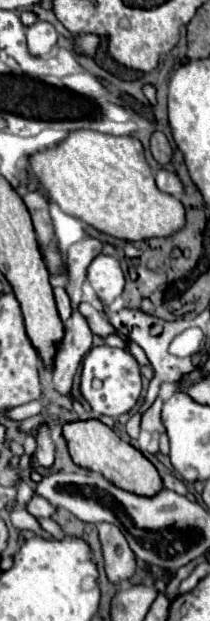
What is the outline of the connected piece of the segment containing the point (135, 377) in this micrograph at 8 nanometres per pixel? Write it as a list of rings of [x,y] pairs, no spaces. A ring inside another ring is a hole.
[[[92,347],[82,363],[82,375],[80,375],[80,395],[90,405],[94,413],[120,417],[122,413],[128,413],[142,391],[142,377],[140,377],[140,365],[134,359],[134,355],[126,349],[116,347]]]

